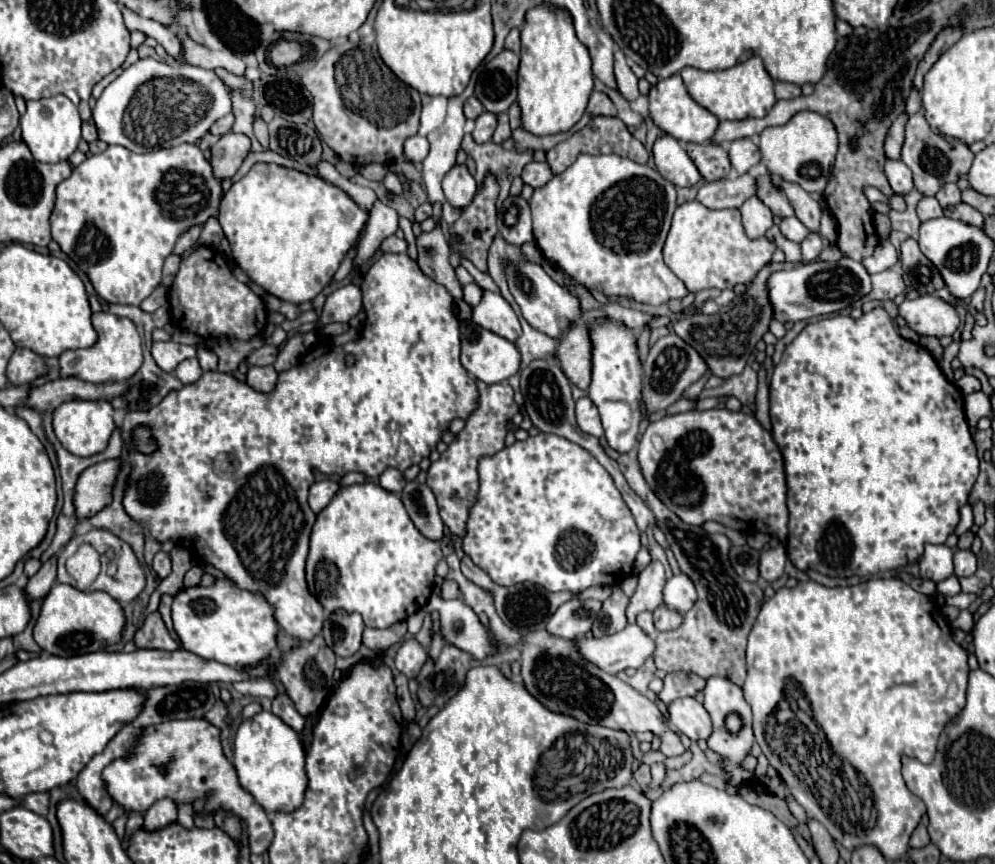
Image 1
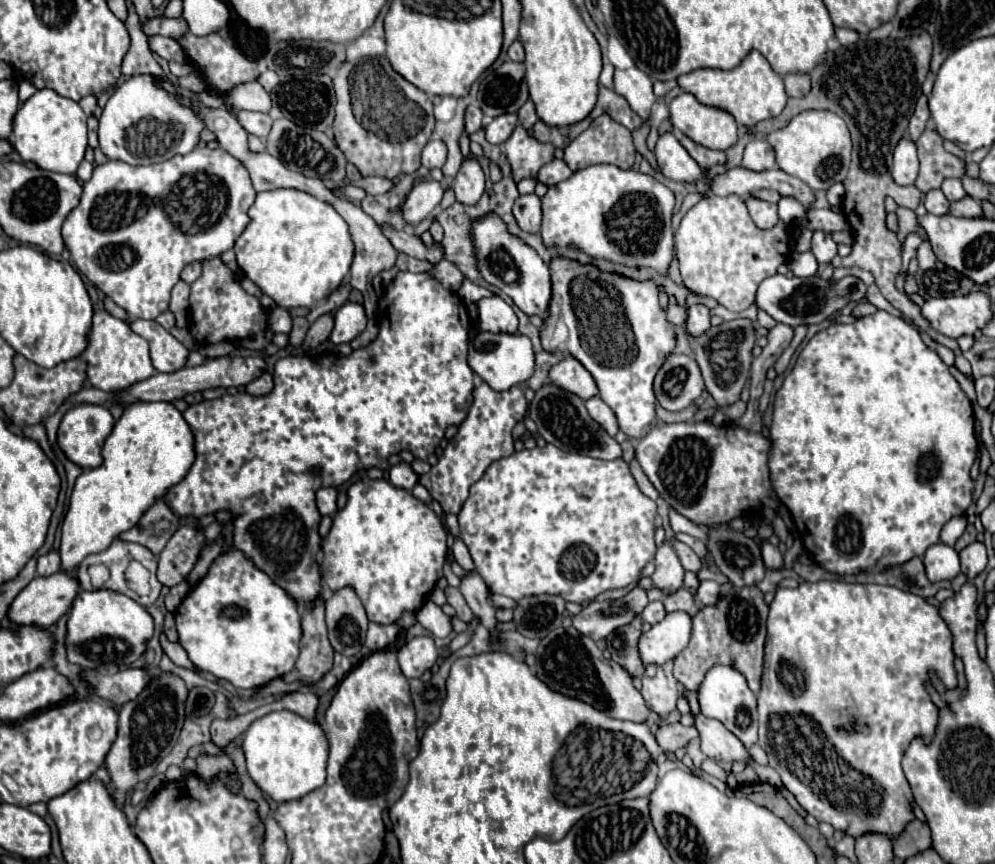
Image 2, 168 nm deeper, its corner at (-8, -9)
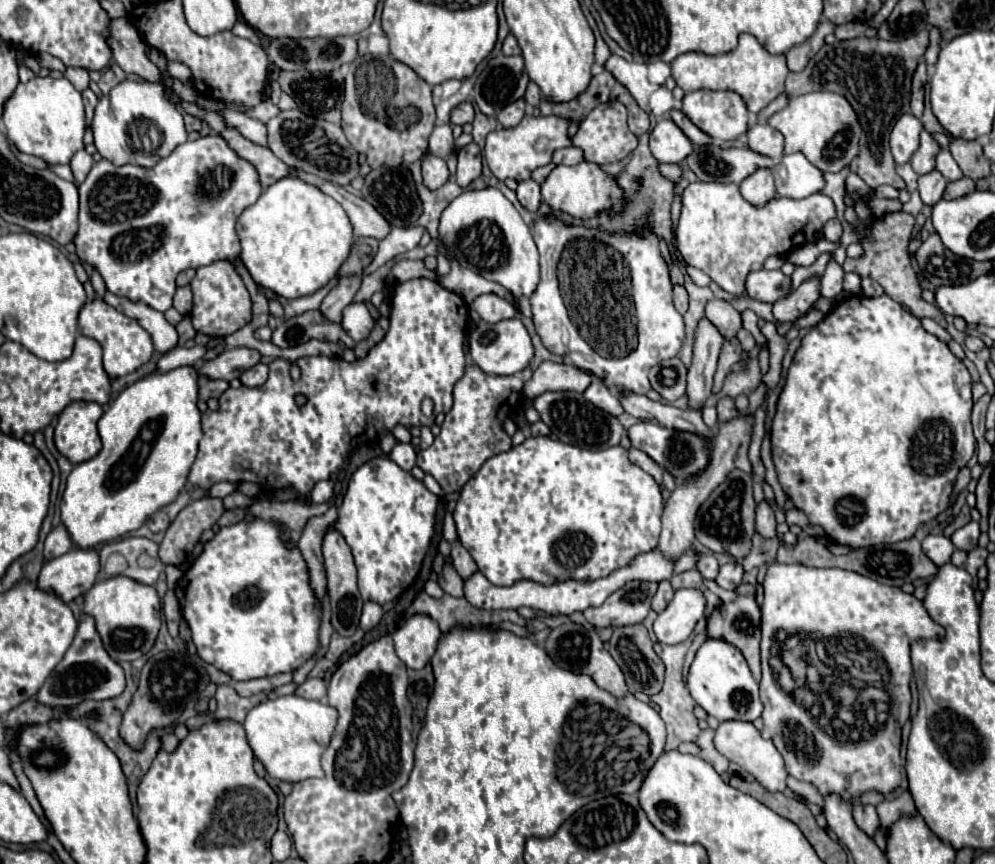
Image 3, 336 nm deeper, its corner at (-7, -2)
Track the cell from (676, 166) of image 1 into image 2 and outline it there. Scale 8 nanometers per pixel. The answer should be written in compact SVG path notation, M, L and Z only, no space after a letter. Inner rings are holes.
M663 133L655 145L655 157L661 167L661 173L673 181L693 183L701 177L701 167L685 151L673 133Z

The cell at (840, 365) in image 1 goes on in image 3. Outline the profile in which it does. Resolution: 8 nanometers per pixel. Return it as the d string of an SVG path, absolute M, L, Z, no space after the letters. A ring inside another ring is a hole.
M848 296L824 316L804 338L800 348L794 354L792 366L786 376L786 384L776 404L776 416L772 420L770 442L772 442L772 458L778 474L778 482L786 496L794 502L798 510L802 510L810 524L816 524L824 530L824 534L840 546L848 548L868 548L874 544L896 544L902 540L910 540L922 524L930 524L948 510L950 496L954 490L956 476L960 466L966 466L976 450L976 440L972 434L970 414L972 414L972 378L966 366L950 352L948 344L928 334L916 316L902 310L898 302L890 296L866 298L866 296Z

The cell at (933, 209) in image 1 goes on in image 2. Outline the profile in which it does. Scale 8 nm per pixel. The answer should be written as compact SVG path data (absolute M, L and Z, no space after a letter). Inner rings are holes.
M931 189L931 191L927 191L923 203L925 203L927 211L933 213L933 215L945 215L945 213L949 211L949 201L947 201L947 197L943 195L941 189Z

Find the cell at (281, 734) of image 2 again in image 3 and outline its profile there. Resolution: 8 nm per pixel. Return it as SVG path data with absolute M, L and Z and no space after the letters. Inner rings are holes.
M290 694L254 706L246 716L244 730L254 756L264 764L268 776L294 784L306 778L322 778L320 756L330 744L336 718L338 712L326 702L304 700Z

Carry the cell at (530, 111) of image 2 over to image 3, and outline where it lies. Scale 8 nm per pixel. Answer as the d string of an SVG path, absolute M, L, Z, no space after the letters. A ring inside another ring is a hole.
M534 82L528 84L528 90L526 90L526 94L524 94L524 100L526 100L526 104L528 104L530 108L536 108L536 106L540 104L542 94L540 94L540 88L538 88Z

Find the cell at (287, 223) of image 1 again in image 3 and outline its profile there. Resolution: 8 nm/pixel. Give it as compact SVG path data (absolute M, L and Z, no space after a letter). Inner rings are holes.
M282 178L266 188L256 204L242 212L236 230L242 244L240 260L254 282L290 300L314 294L336 278L354 242L346 210L300 178Z

